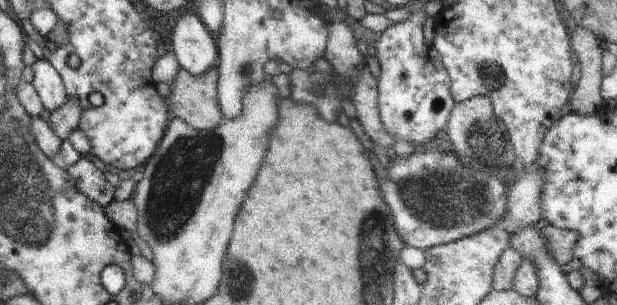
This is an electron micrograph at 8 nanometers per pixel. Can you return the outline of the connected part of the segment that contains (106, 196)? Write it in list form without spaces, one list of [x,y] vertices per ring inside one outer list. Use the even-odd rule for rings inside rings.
[[[81,156],[80,160],[69,166],[67,170],[69,178],[76,183],[77,189],[100,206],[106,206],[114,201],[116,188],[110,185],[103,172],[90,160]]]

